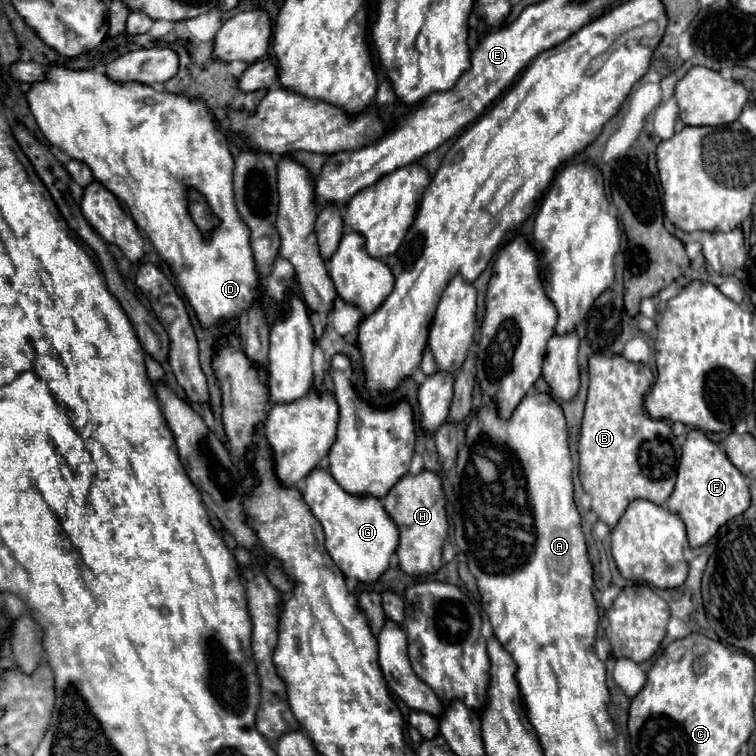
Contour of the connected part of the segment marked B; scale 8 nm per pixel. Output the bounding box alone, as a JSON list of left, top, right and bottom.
[579,356,679,528]

